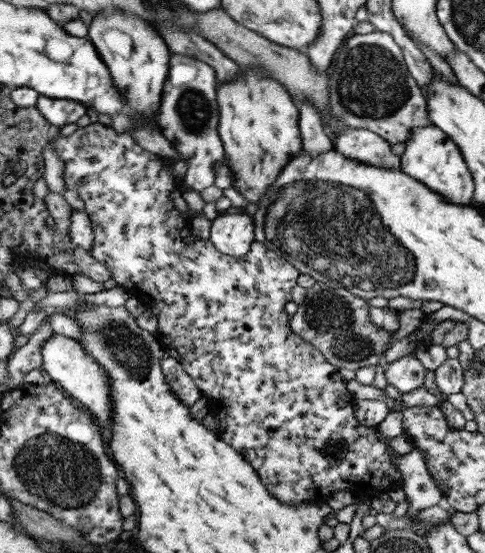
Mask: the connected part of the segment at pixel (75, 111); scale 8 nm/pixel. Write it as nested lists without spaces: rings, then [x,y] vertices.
[[[41,95],[38,99],[37,108],[43,116],[50,120],[55,127],[63,127],[67,124],[76,123],[79,118],[87,114],[87,107],[81,102],[73,100],[55,100]]]

